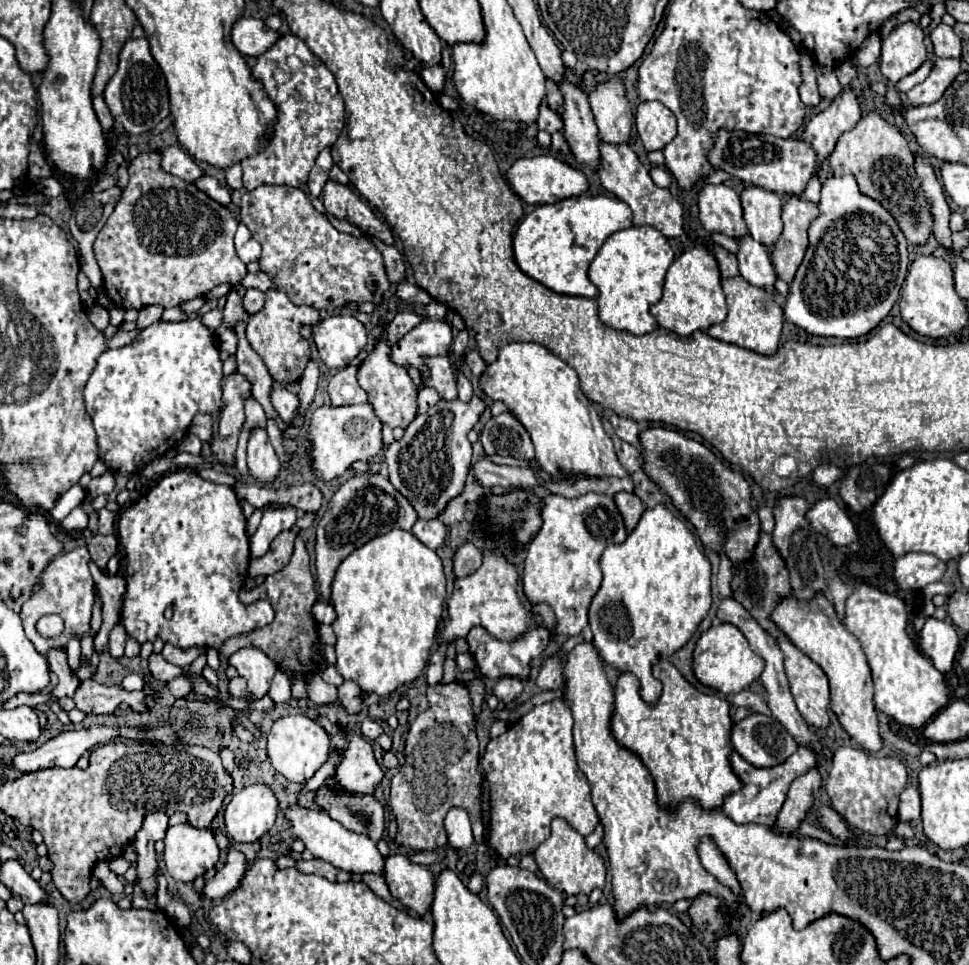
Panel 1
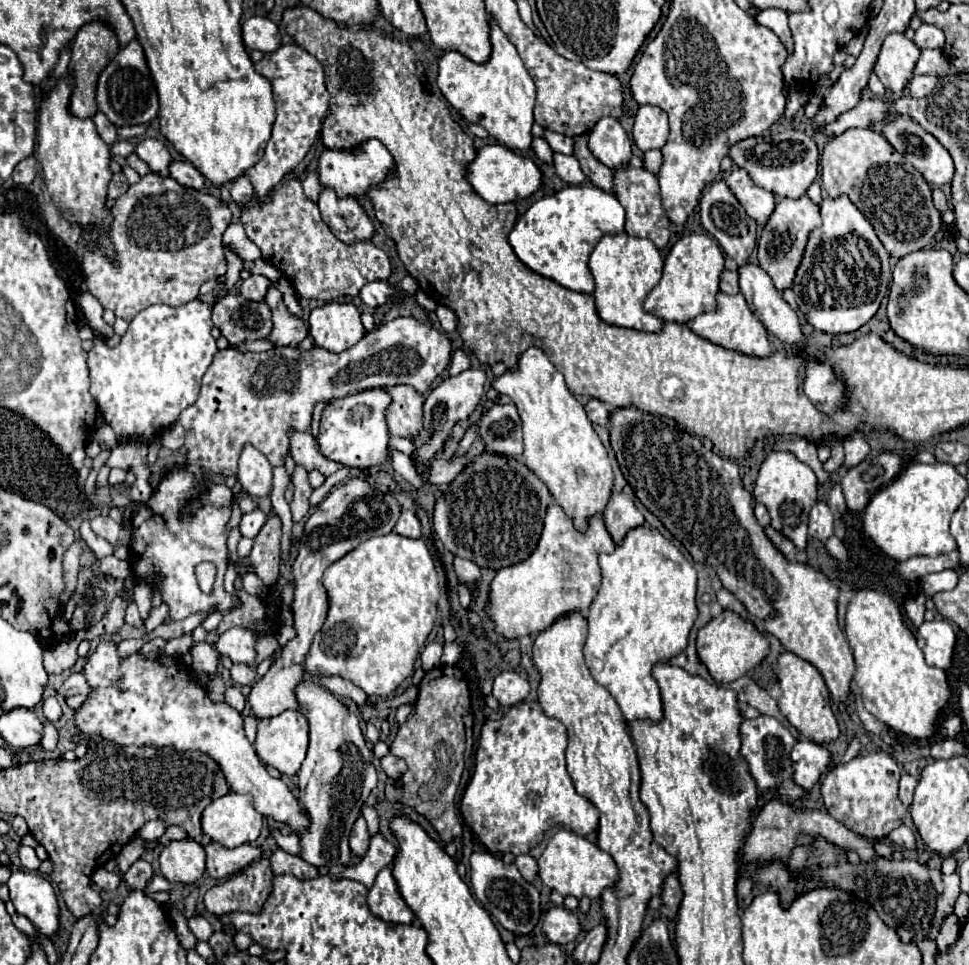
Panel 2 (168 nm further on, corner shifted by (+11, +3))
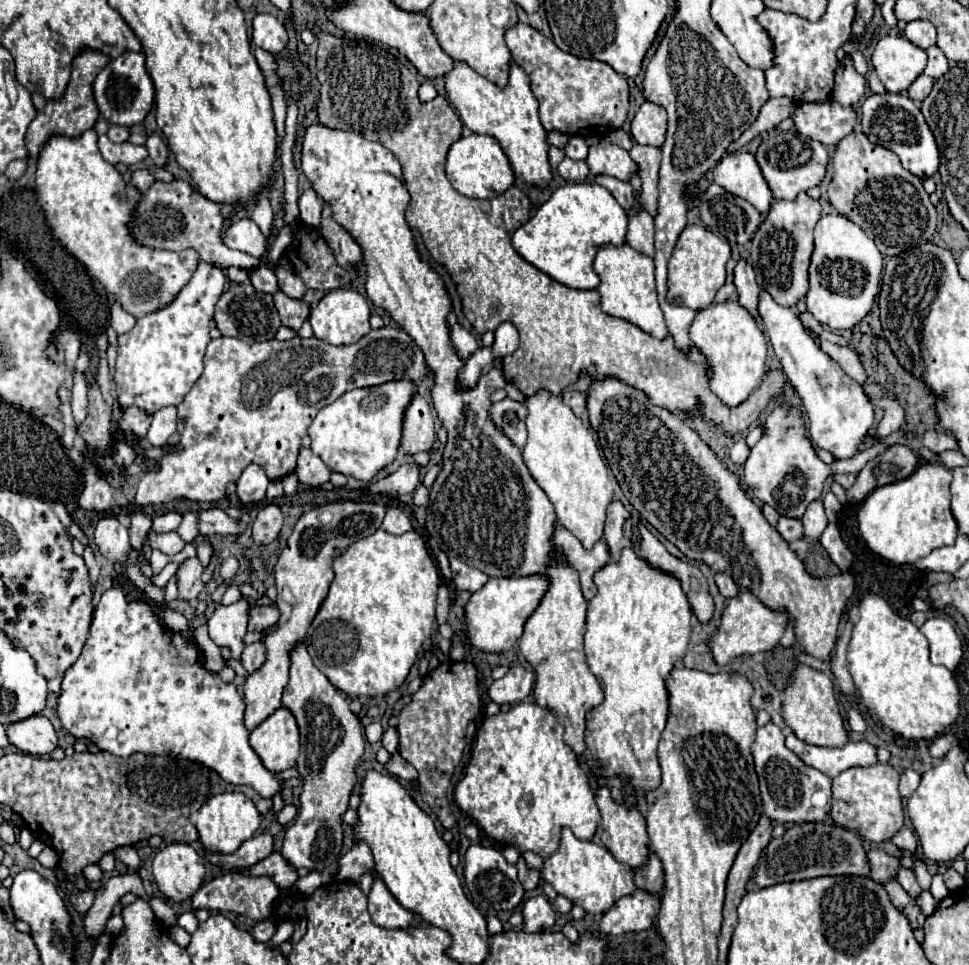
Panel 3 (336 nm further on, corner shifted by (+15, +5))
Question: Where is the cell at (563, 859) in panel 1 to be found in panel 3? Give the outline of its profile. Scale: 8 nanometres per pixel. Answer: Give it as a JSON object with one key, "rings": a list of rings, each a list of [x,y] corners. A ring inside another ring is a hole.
{"rings":[[[569,829],[561,833],[561,845],[553,857],[545,861],[541,871],[543,879],[553,885],[553,889],[567,897],[573,905],[585,909],[585,913],[605,913],[613,907],[613,903],[629,893],[633,893],[633,877],[629,877],[629,869],[619,863],[605,845],[597,845],[593,841],[577,839]]]}

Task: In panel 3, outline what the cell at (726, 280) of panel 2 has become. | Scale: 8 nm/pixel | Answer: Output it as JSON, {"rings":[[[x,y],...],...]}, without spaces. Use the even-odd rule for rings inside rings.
{"rings":[[[725,283],[719,289],[719,293],[715,297],[715,303],[723,303],[723,301],[737,301],[737,289],[735,289],[733,283]]]}

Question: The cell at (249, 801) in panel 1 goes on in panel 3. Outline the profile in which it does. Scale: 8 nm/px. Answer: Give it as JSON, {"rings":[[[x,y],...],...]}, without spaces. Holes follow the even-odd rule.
{"rings":[[[225,791],[211,797],[199,811],[195,811],[191,815],[191,823],[197,827],[199,841],[207,851],[219,855],[231,855],[241,847],[243,841],[253,837],[253,833],[259,829],[261,813],[257,811],[255,803],[247,795],[239,791]]]}

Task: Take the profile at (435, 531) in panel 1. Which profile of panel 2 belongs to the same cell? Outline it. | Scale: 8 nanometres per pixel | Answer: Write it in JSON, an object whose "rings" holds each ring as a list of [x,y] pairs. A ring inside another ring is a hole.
{"rings":[[[403,511],[393,531],[395,531],[397,535],[403,535],[403,537],[419,539],[419,537],[421,537],[421,521],[417,519],[415,511]]]}

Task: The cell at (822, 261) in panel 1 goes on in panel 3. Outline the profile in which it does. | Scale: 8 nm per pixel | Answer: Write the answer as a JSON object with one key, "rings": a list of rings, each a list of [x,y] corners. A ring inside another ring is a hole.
{"rings":[[[839,213],[823,215],[815,227],[815,251],[809,267],[811,289],[805,297],[807,309],[821,325],[835,331],[855,327],[871,311],[881,291],[881,271],[883,255],[859,225],[853,225],[853,221]]]}

